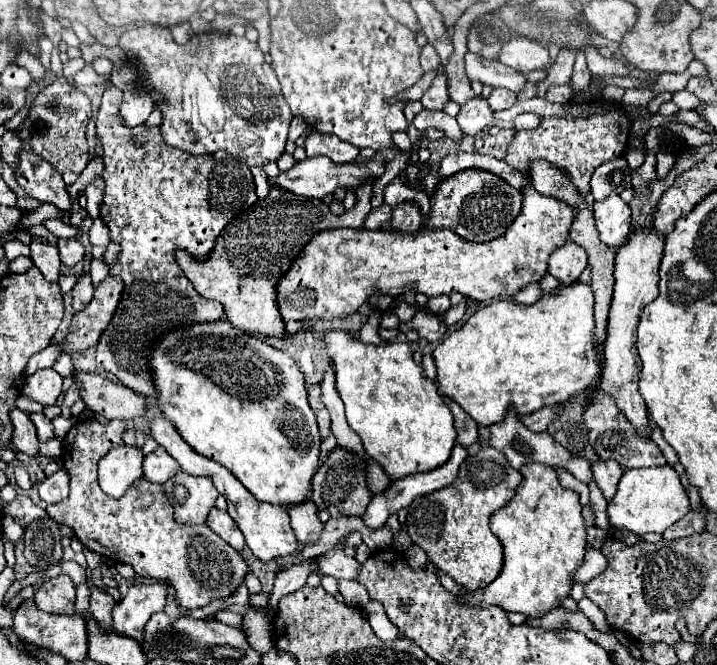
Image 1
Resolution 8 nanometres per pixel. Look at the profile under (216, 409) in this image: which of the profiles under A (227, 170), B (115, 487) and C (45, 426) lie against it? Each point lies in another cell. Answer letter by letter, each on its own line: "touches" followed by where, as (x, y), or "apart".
A: touches (161, 336)
B: apart
C: apart

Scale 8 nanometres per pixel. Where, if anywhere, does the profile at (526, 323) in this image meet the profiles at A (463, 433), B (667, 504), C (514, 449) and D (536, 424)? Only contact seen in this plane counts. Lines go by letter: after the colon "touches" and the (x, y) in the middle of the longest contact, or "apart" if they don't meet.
A: touches (462, 409)
B: apart
C: touches (504, 416)
D: touches (540, 408)

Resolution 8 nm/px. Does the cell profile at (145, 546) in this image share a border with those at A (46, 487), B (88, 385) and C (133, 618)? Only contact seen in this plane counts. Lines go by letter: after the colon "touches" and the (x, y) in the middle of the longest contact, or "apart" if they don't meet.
A: touches (68, 487)
B: touches (117, 419)
C: touches (164, 581)

